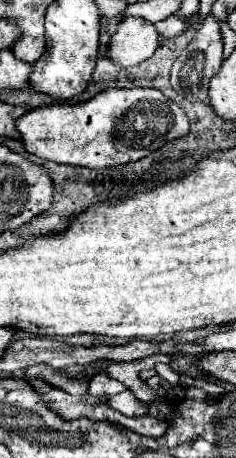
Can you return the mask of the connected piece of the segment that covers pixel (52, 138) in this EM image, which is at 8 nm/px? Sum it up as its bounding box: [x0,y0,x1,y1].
[16,87,190,169]

